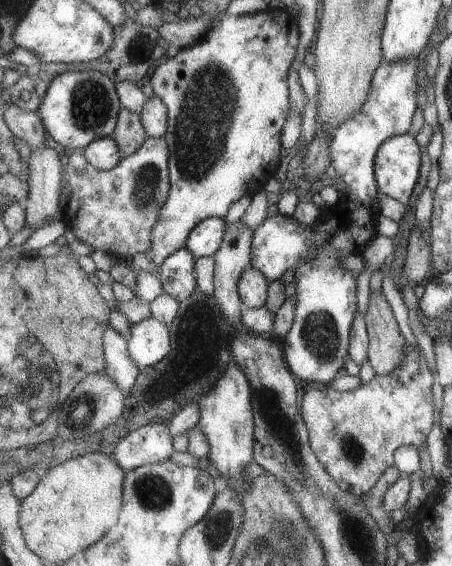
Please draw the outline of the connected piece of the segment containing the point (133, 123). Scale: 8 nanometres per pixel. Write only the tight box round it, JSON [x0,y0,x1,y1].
[110,108,148,157]

